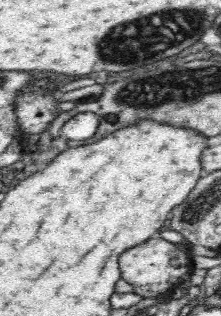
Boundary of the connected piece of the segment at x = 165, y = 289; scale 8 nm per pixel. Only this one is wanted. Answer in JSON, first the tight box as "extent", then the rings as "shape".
{"extent":[118,238,192,298],"shape":[[[150,238],[139,246],[126,250],[118,257],[121,278],[134,287],[134,292],[145,298],[169,298],[174,289],[185,280],[191,279],[192,263],[188,252],[162,238]]]}

